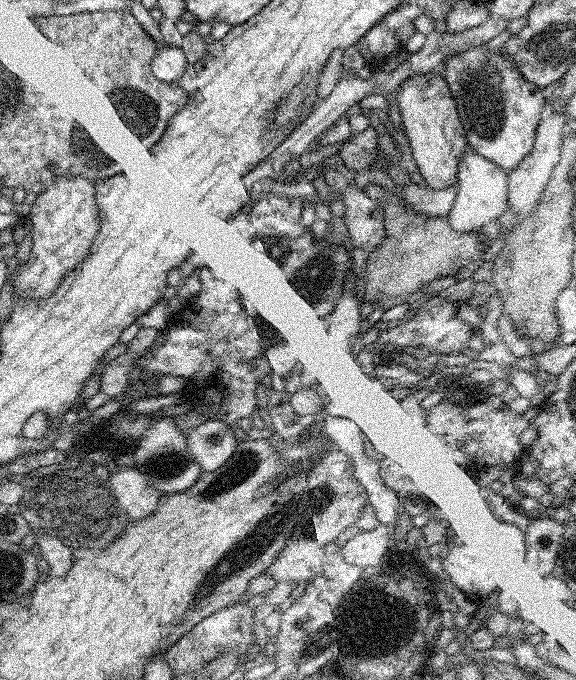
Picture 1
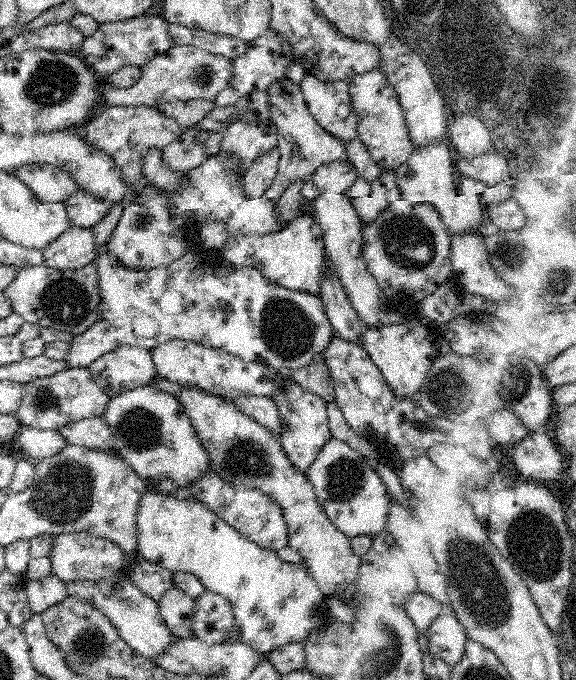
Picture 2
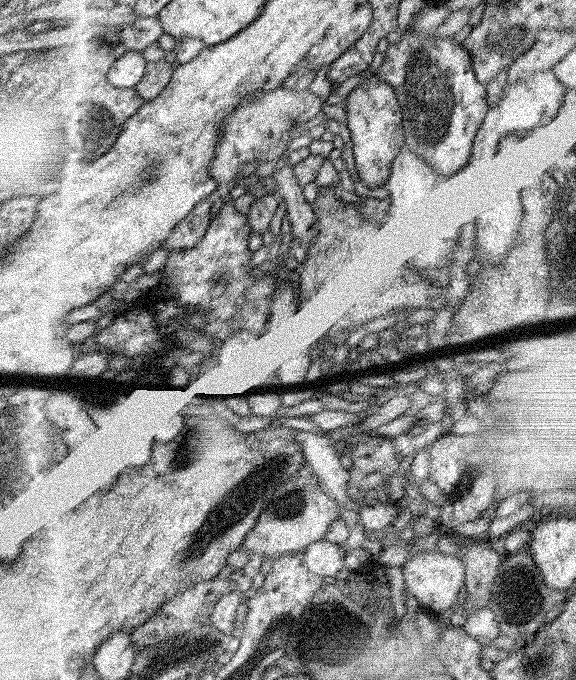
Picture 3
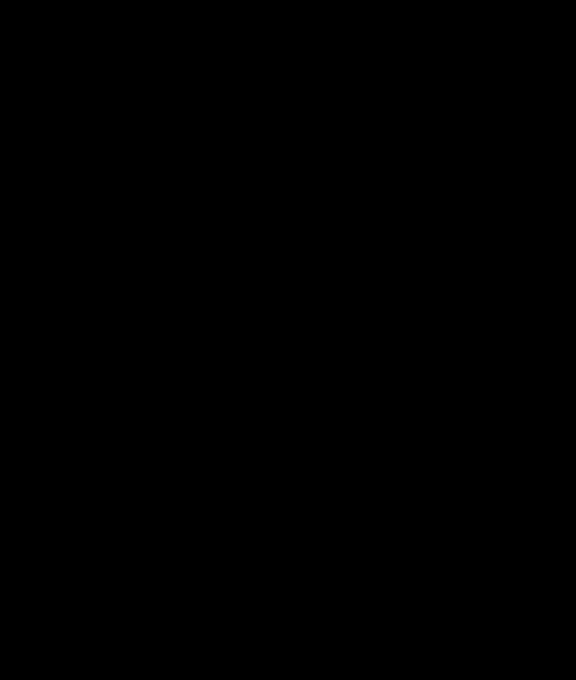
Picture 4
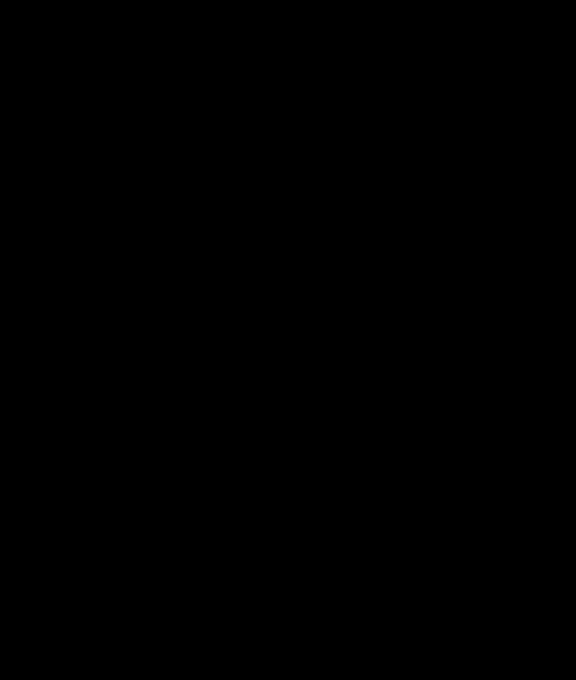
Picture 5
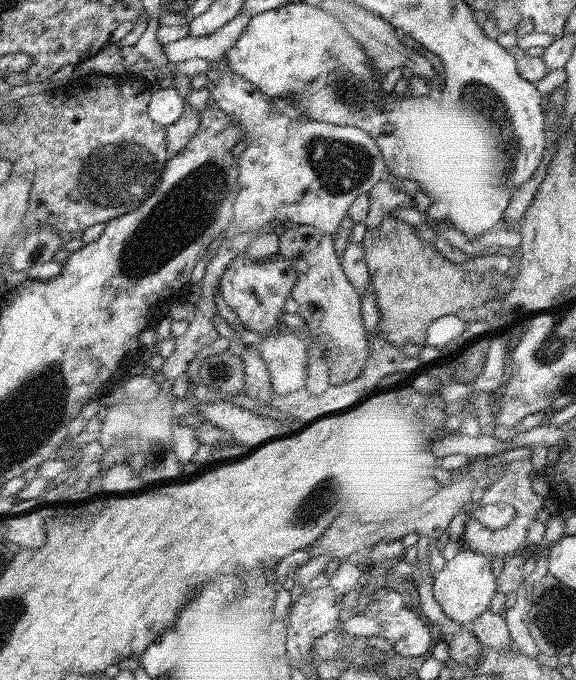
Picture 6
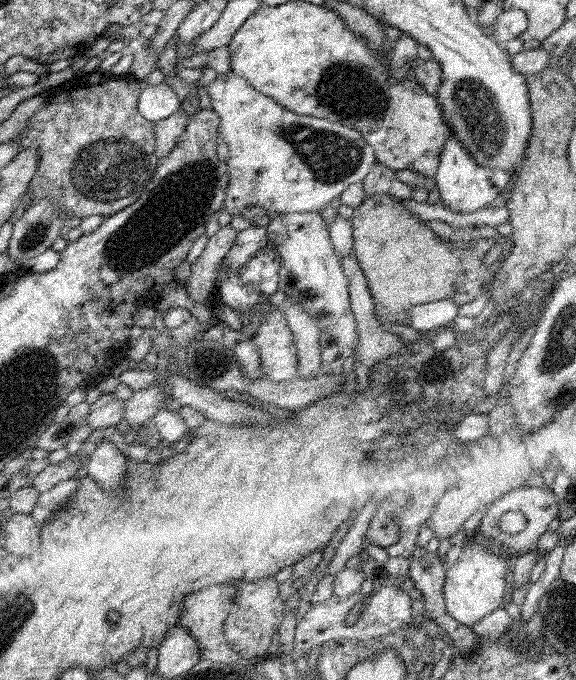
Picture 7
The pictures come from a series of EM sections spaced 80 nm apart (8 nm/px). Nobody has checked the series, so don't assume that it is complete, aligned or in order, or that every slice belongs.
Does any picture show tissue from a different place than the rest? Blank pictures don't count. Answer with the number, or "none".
2

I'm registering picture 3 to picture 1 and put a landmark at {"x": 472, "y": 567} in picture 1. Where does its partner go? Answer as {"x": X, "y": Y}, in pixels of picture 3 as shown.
{"x": 433, "y": 584}

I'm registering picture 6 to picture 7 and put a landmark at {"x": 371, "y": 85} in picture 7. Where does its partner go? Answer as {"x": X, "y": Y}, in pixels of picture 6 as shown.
{"x": 379, "y": 88}

